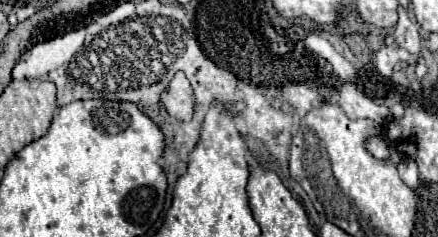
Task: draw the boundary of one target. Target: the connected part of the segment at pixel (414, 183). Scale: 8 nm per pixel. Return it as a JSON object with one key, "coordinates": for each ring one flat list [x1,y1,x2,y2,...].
{"coordinates":[[405,158,398,166,398,173,403,182,413,191,419,187,418,168,413,159]]}

